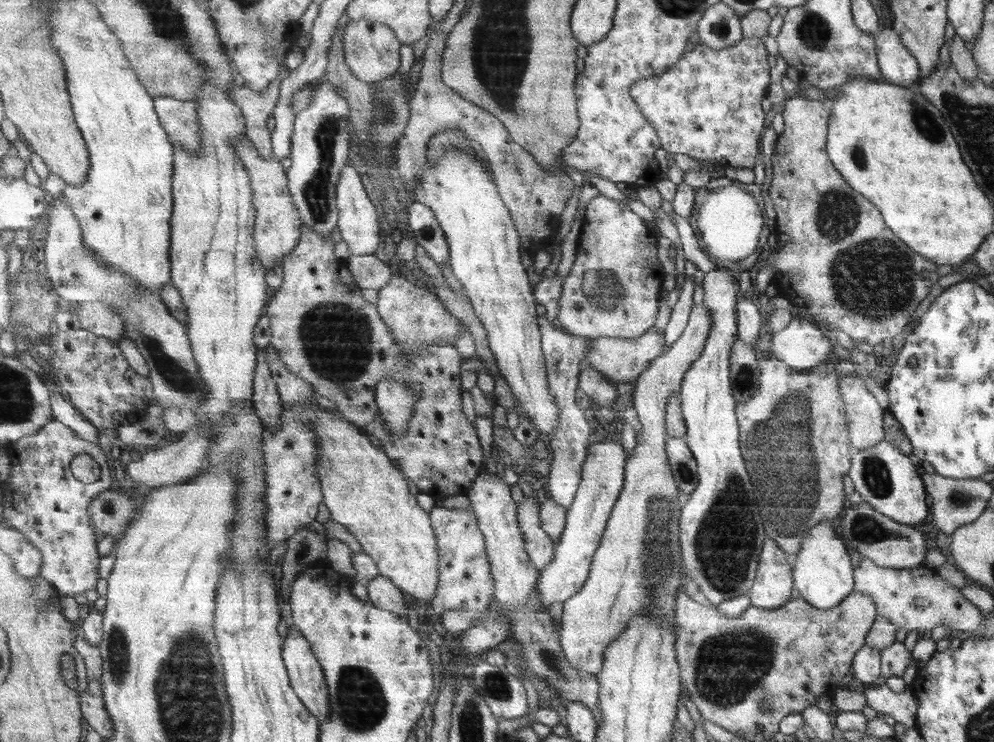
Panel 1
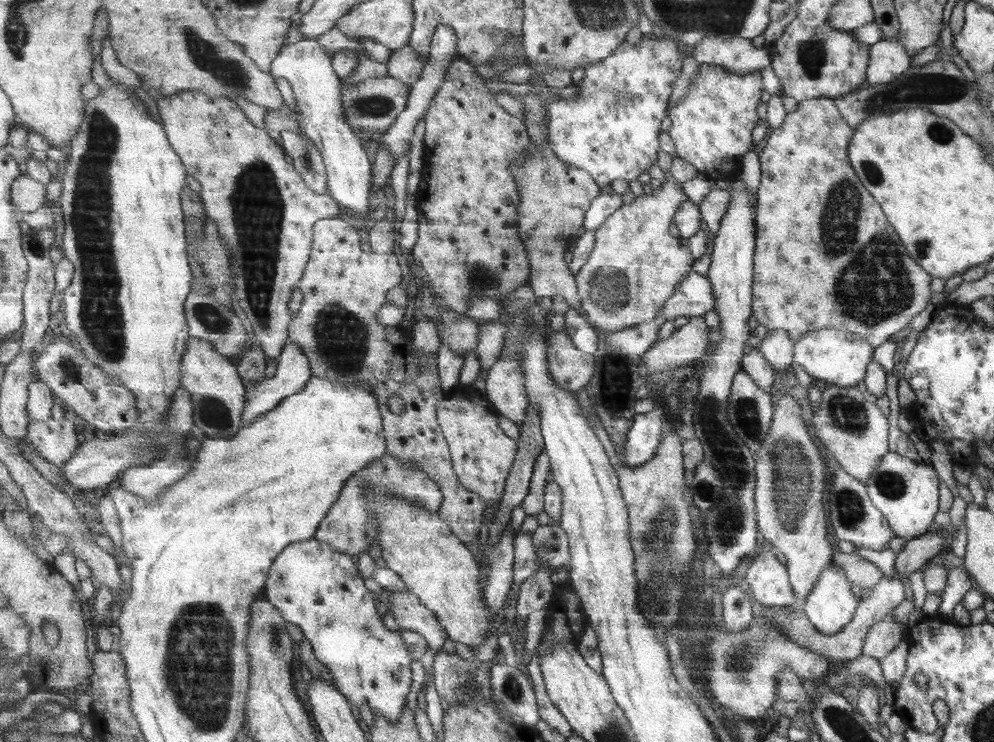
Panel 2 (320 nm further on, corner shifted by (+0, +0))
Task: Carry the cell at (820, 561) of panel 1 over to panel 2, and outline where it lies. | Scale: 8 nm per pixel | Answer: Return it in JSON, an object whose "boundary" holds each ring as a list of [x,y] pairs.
{"boundary":[[[831,560],[798,606],[816,631],[831,635],[852,619],[857,603],[848,578],[837,572],[837,566]]]}

